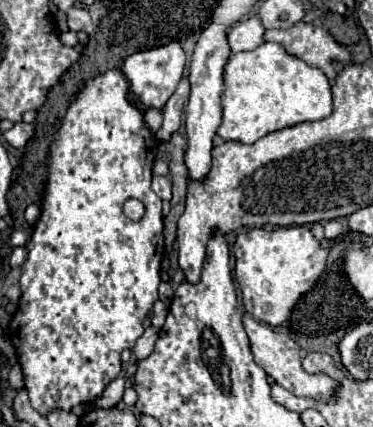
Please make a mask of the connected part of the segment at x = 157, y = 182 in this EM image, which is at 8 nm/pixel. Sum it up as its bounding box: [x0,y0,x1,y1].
[152,176,172,200]

